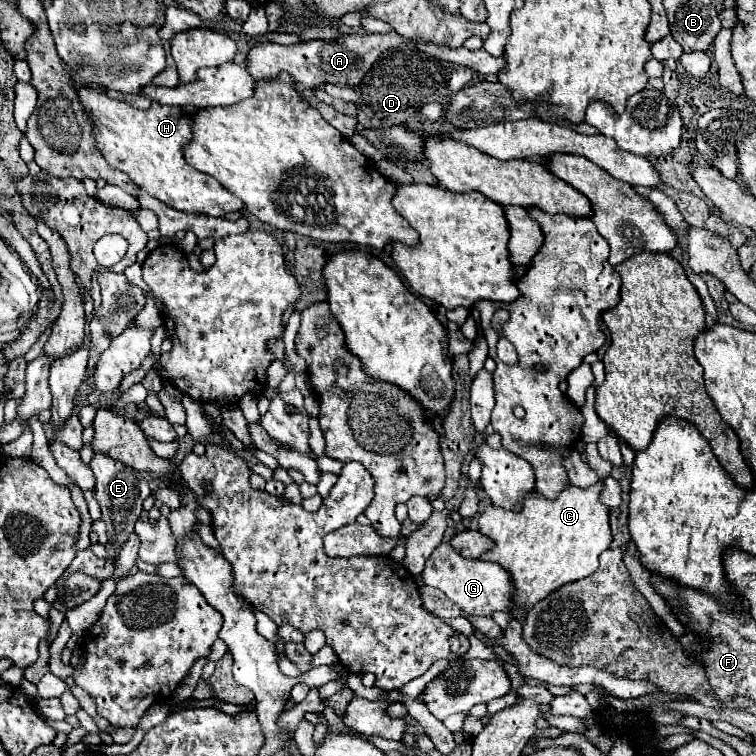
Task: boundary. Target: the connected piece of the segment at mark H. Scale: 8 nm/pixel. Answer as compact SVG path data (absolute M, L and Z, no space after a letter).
M74 84L74 88L78 92L82 108L86 110L84 114L92 124L94 142L100 154L110 166L126 172L130 180L150 196L190 214L224 216L226 212L244 208L244 202L222 188L218 180L192 168L184 160L182 146L190 140L190 114L180 106L162 106L158 102L152 102L148 110L138 110L122 100L108 98L106 92L96 86Z

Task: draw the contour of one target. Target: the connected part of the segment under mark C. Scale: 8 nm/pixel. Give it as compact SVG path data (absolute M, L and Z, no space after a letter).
M602 482L588 488L566 484L556 500L546 500L538 490L532 490L520 510L490 504L480 514L480 532L494 540L494 548L482 560L496 562L512 574L516 588L514 608L532 608L562 584L586 578L598 568L598 556L612 544L610 508L600 502L602 490Z

